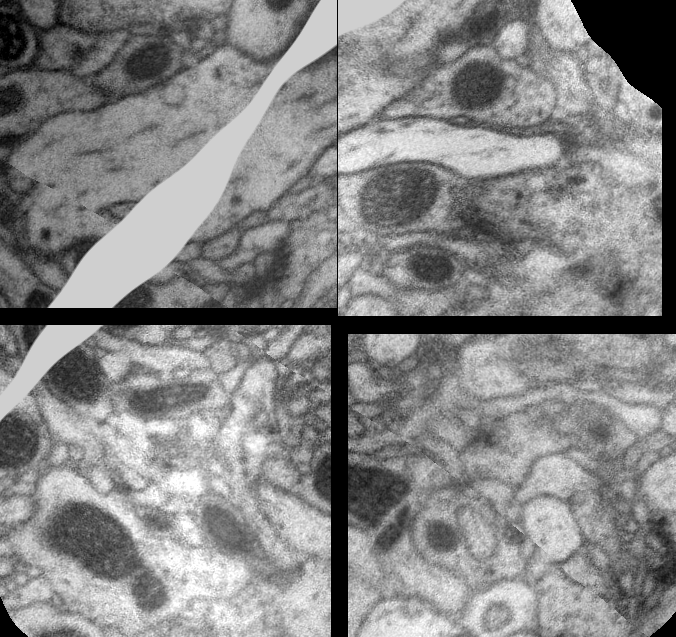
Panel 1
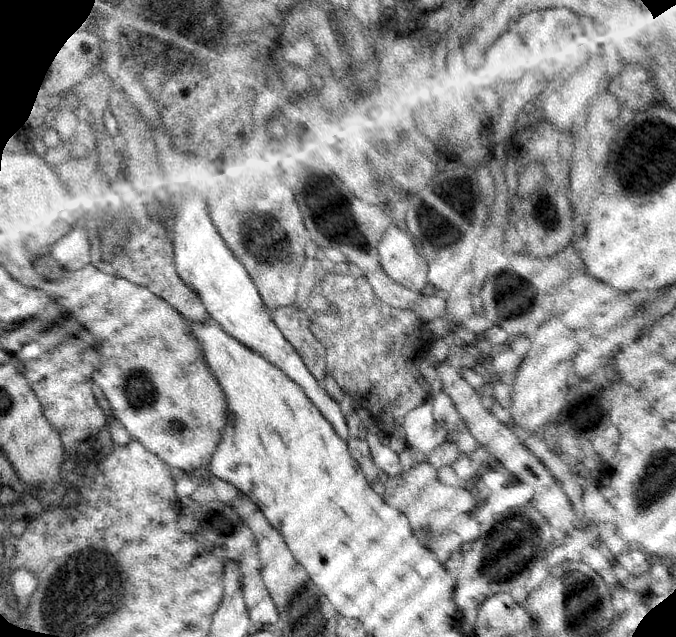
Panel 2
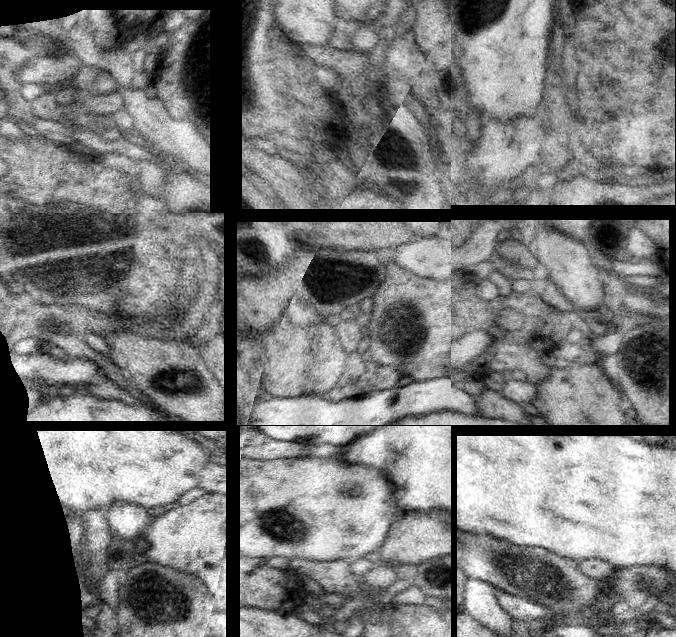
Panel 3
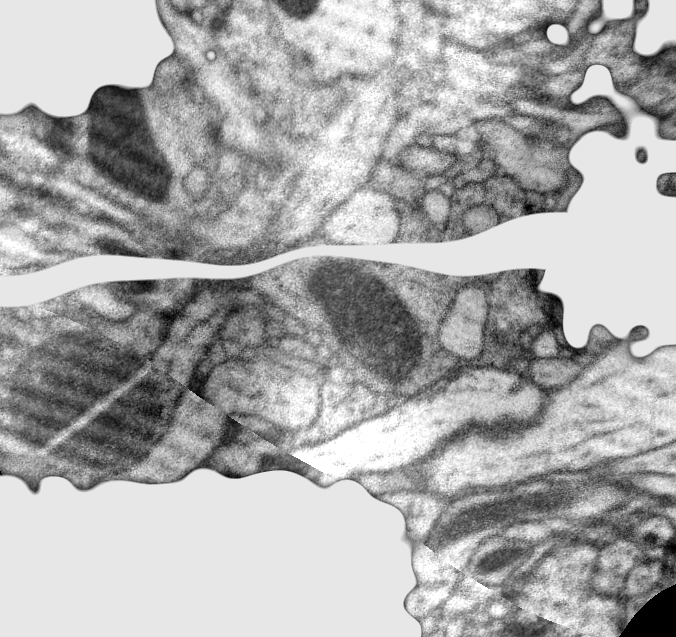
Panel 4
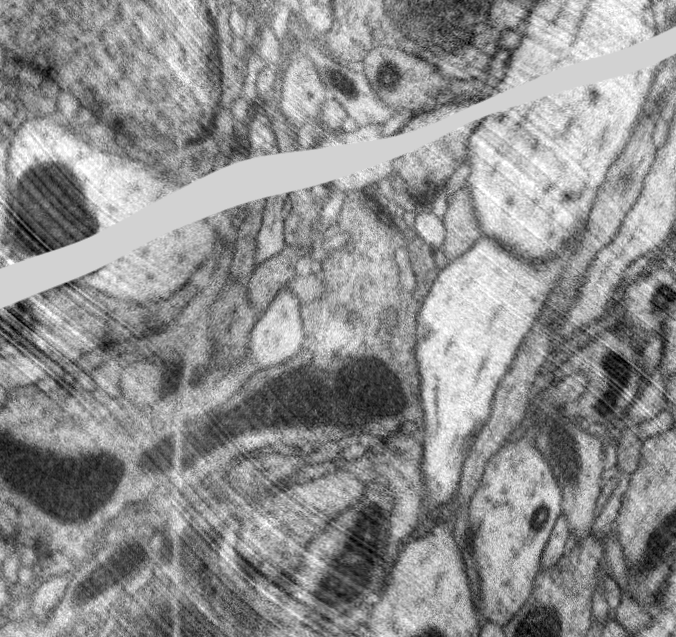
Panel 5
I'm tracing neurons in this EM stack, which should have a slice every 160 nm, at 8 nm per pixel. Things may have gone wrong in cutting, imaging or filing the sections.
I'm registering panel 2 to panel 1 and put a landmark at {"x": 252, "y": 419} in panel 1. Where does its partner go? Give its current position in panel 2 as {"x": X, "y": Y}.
{"x": 474, "y": 399}

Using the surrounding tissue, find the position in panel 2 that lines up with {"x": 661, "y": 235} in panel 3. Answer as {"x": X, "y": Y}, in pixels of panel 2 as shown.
{"x": 630, "y": 450}

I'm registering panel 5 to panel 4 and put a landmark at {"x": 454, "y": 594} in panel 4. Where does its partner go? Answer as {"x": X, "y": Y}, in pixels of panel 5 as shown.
{"x": 571, "y": 467}

